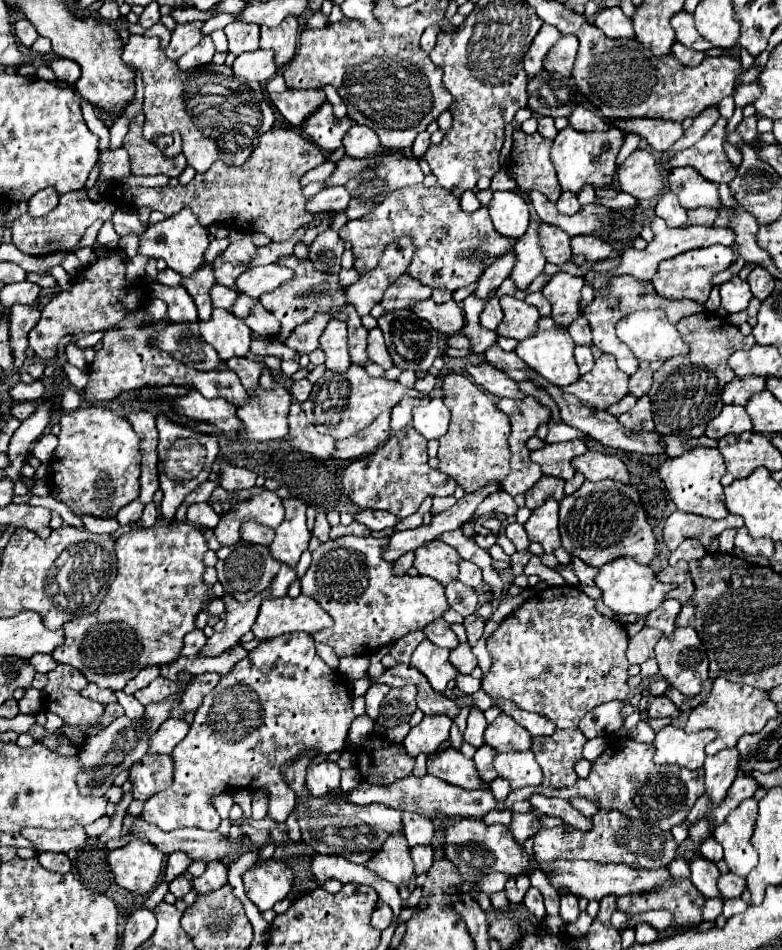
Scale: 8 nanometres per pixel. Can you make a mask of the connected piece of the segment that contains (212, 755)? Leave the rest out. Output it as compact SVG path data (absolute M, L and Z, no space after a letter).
M297 631L261 641L259 647L249 651L243 661L239 661L227 675L221 677L215 691L203 697L203 703L195 713L195 721L189 727L187 737L171 753L175 769L171 787L145 801L141 819L161 827L163 831L183 827L215 831L221 823L221 817L209 801L211 795L223 791L235 793L239 789L261 789L271 799L269 805L273 815L269 817L277 823L283 823L297 803L297 793L285 783L281 767L297 761L307 751L317 751L319 755L345 751L347 733L353 719L355 715L351 709L351 695L345 679L315 653L315 641L309 633Z

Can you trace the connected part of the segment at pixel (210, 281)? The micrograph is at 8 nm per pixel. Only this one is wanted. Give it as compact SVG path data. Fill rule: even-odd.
M205 263L193 277L183 277L181 285L189 291L189 295L195 299L197 311L199 311L199 319L207 321L211 317L211 297L209 291L215 285L215 275L213 275L213 265Z

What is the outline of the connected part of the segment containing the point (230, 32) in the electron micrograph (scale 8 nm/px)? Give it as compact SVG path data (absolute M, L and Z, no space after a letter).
M235 21L235 23L227 25L223 31L227 35L229 51L233 55L241 55L245 51L259 49L259 25Z

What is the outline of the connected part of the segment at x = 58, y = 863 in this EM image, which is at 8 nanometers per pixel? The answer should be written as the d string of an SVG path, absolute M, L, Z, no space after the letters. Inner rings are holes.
M39 853L37 855L39 863L49 869L49 871L55 871L55 873L69 873L71 869L71 861L67 859L65 853Z

